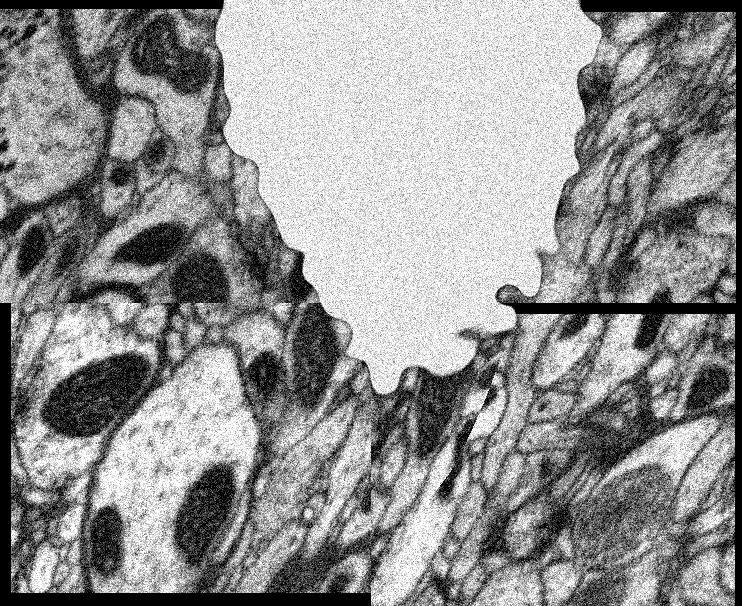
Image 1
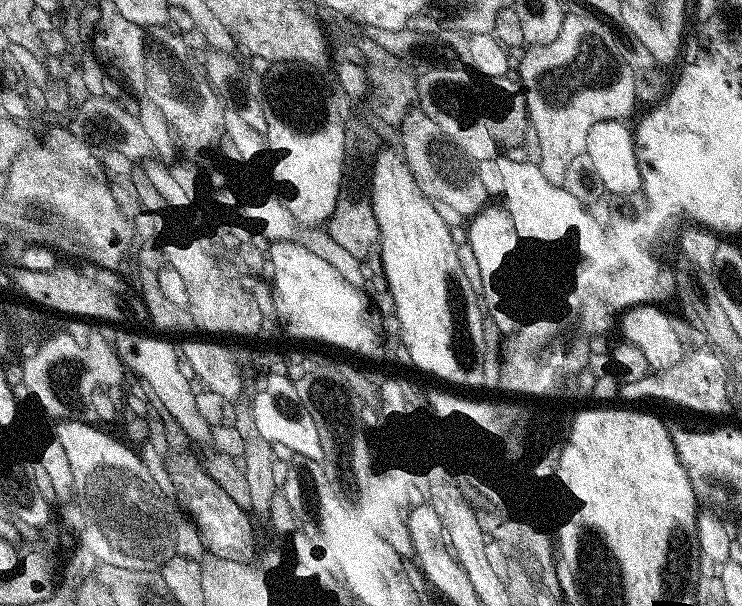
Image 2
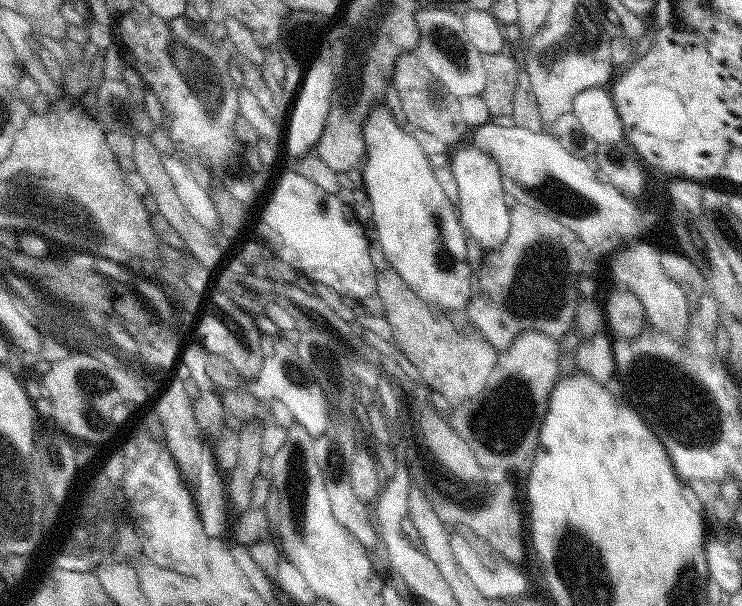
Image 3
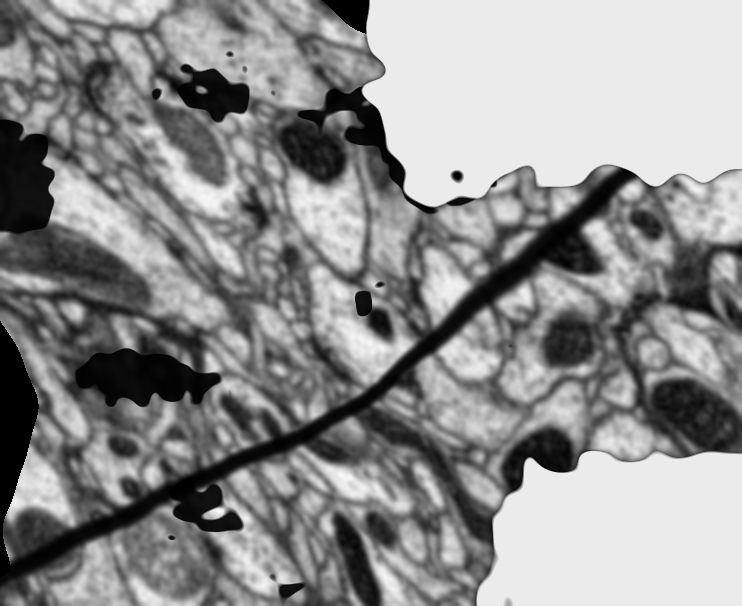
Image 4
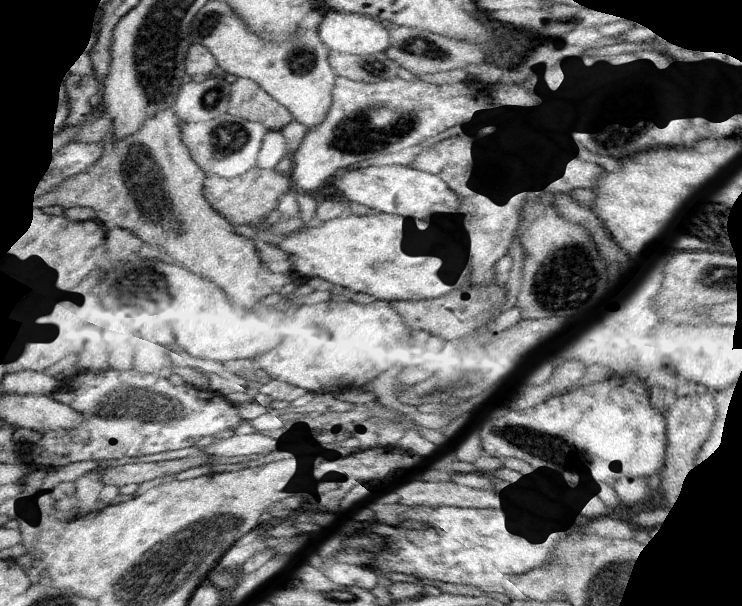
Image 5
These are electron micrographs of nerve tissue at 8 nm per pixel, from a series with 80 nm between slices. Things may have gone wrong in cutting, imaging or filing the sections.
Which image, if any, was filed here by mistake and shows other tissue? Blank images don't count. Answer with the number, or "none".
none

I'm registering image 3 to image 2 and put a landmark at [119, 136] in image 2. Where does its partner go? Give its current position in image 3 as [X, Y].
[133, 121]

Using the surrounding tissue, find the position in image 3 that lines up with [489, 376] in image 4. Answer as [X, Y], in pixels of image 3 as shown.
[454, 315]

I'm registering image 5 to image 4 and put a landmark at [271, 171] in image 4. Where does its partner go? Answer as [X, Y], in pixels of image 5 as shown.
[154, 336]

